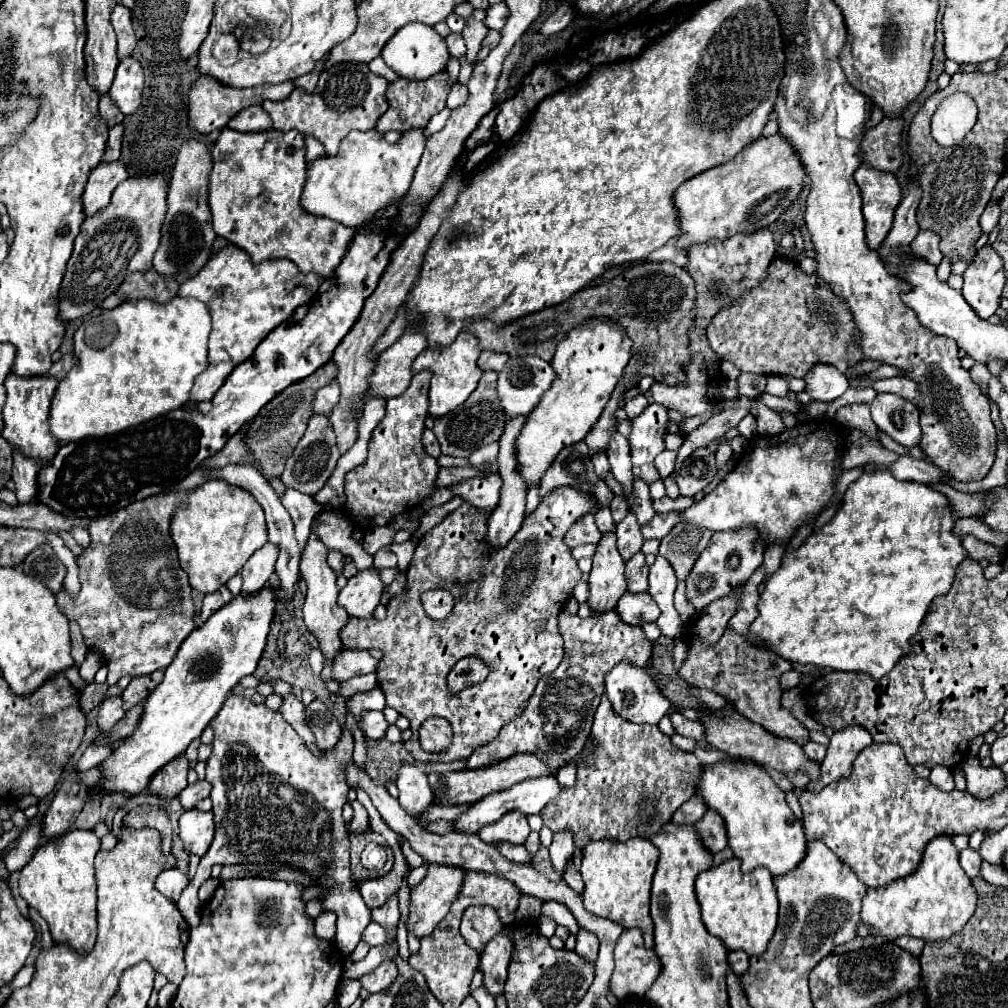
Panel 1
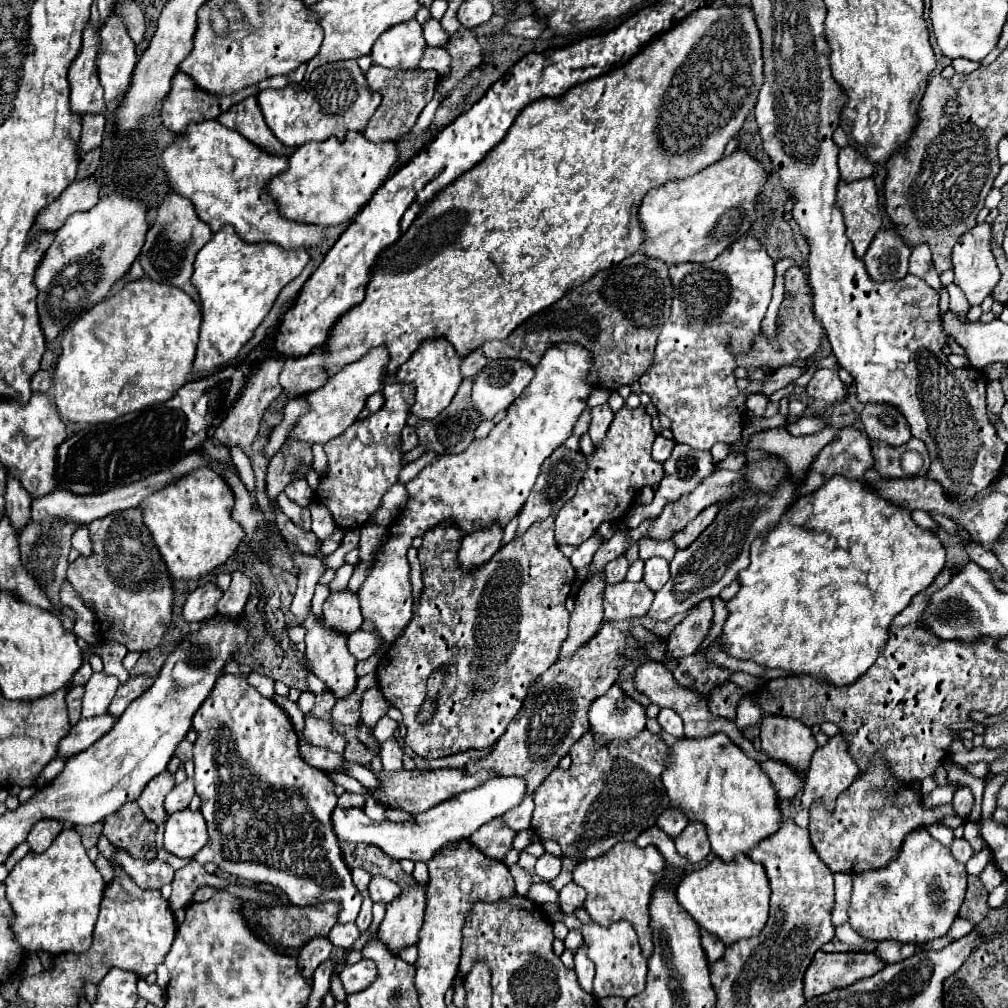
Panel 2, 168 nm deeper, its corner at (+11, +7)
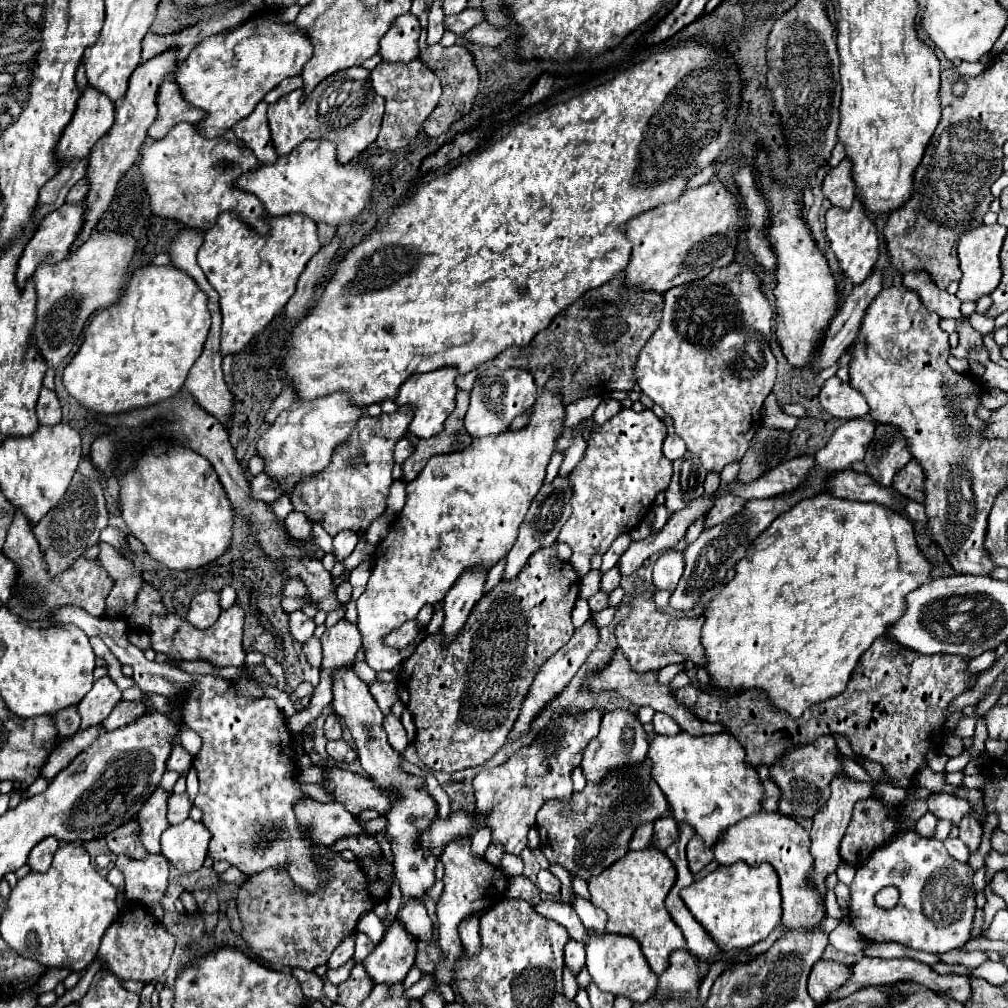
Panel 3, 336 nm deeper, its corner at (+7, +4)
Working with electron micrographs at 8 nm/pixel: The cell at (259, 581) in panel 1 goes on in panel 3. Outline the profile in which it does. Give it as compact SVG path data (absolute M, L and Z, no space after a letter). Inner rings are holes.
M233 605L231 609L223 611L215 625L205 631L197 631L193 625L189 625L187 619L167 613L163 617L153 617L151 629L149 629L149 639L151 647L157 653L163 653L167 657L169 665L179 665L181 661L209 661L211 665L217 667L241 667L245 665L245 651L243 651L243 609L239 605Z

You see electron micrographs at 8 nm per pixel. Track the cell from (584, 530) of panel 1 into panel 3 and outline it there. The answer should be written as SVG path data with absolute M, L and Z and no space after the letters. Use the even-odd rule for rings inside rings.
M621 409L609 423L591 427L585 457L569 475L573 513L557 539L573 549L569 563L579 577L591 571L591 555L607 553L619 535L637 527L655 503L655 497L667 489L673 467L661 451L665 435L665 423L649 409L641 413Z

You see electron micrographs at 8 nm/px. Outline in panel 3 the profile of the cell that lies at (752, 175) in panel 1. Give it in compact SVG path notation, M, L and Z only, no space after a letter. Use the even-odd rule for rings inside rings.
M711 181L701 185L699 189L685 191L677 201L669 205L659 205L657 209L643 213L631 219L625 225L625 237L631 241L631 259L625 267L625 287L629 289L645 289L655 293L665 293L677 285L685 285L689 281L701 279L709 275L717 267L725 267L735 257L737 247L737 203L733 195L719 181Z

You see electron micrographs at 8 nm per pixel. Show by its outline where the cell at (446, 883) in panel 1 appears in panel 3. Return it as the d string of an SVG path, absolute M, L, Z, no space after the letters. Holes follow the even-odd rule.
M397 921L387 929L383 941L373 949L373 953L365 957L363 967L375 985L401 983L415 963L415 953L417 939L411 937Z

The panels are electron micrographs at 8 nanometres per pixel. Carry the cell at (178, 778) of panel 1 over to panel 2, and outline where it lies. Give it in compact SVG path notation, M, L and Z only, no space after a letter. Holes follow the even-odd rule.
M163 770L161 774L157 774L157 778L153 778L153 782L149 782L149 786L145 786L145 790L141 792L141 798L137 798L137 804L141 806L143 814L149 820L153 820L155 824L165 822L165 818L167 818L163 800L167 796L167 792L175 786L173 778L175 776L169 770Z

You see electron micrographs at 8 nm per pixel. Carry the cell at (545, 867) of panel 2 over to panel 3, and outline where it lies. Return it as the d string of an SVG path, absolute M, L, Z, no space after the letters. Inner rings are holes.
M541 869L541 871L539 871L539 881L537 881L537 887L539 887L541 891L549 893L549 895L557 895L557 893L559 893L559 889L561 889L561 883L559 883L559 879L557 879L551 871Z

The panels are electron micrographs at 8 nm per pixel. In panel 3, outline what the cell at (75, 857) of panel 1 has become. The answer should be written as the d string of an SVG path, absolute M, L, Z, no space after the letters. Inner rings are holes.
M67 843L57 849L53 865L47 873L29 873L17 881L7 901L7 909L1 917L1 937L21 957L39 961L45 967L65 967L71 971L83 971L97 957L101 937L119 915L115 899L117 889L95 871L89 853L81 845Z

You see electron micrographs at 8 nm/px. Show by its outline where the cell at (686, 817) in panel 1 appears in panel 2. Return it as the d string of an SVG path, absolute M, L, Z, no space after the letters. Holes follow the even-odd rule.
M669 806L669 808L659 816L657 826L659 826L665 834L669 834L671 838L675 838L675 836L679 836L679 834L683 832L683 828L687 826L687 822L689 822L689 820L685 818L685 814L681 814L681 810Z

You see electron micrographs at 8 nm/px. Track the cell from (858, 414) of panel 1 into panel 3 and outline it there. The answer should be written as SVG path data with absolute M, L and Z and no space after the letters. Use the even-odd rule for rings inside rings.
M911 459L895 475L895 481L893 481L893 489L897 489L897 493L901 493L907 499L919 501L919 503L923 501L923 485L925 485L925 473L915 459Z

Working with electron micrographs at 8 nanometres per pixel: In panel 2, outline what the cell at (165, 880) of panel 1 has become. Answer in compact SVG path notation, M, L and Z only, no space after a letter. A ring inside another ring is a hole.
M103 834L99 836L97 848L101 850L101 854L107 860L115 860L133 878L133 882L139 888L155 888L155 890L159 890L163 884L171 884L171 880L173 880L173 868L167 862L161 862L157 858L151 860L151 862L135 860L125 850L113 848Z

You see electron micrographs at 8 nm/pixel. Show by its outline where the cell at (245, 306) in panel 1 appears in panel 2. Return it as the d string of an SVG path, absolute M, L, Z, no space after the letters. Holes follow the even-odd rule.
M223 226L197 252L191 284L201 302L201 330L193 372L215 372L219 366L233 362L239 350L253 338L255 328L269 314L283 286L301 274L309 262L305 248L285 250L271 242L245 244L233 226Z

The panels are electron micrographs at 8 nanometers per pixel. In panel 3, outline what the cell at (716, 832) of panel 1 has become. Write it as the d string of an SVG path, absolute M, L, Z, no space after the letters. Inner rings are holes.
M693 837L687 845L687 859L691 873L699 873L713 861L713 851L705 845L705 841L701 841L701 837Z

